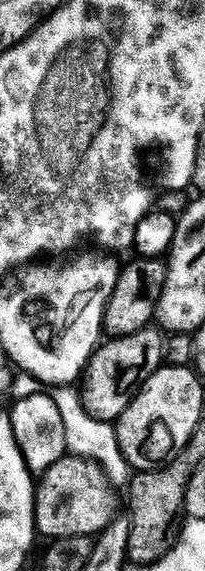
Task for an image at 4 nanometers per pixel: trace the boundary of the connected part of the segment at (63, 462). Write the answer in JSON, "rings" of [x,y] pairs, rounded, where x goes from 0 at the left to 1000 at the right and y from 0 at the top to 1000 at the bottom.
{"rings":[[[312,795],[234,827],[205,828],[171,858],[171,918],[195,940],[249,949],[478,940],[556,914],[585,895],[561,855],[507,821],[459,806]]]}

